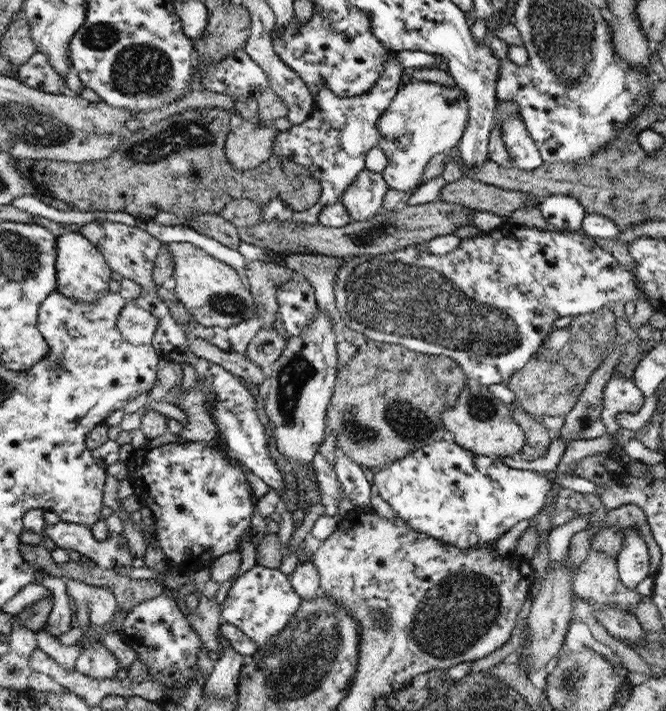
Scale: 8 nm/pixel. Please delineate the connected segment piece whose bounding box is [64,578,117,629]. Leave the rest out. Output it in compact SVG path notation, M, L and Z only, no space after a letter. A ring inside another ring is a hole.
M72 578L64 579L67 594L74 598L77 604L84 604L90 607L90 622L91 624L96 624L96 626L101 626L106 629L110 626L112 620L114 620L114 612L117 610L116 598L103 587L88 586L84 582L79 582L78 580L72 580Z

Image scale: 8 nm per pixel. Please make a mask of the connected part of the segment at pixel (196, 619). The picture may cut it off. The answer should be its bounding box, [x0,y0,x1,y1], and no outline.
[186,596,222,655]

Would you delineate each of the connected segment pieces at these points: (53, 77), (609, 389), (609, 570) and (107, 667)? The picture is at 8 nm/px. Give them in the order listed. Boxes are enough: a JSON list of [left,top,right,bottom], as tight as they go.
[[15,52,69,94],[598,371,644,436],[573,550,644,606],[75,642,121,679]]

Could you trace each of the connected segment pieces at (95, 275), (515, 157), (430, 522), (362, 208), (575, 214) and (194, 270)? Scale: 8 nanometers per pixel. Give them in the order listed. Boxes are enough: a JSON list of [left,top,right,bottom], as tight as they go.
[[56,232,111,303],[500,115,543,170],[372,439,552,550],[340,169,389,222],[536,195,585,231],[167,242,257,329]]

